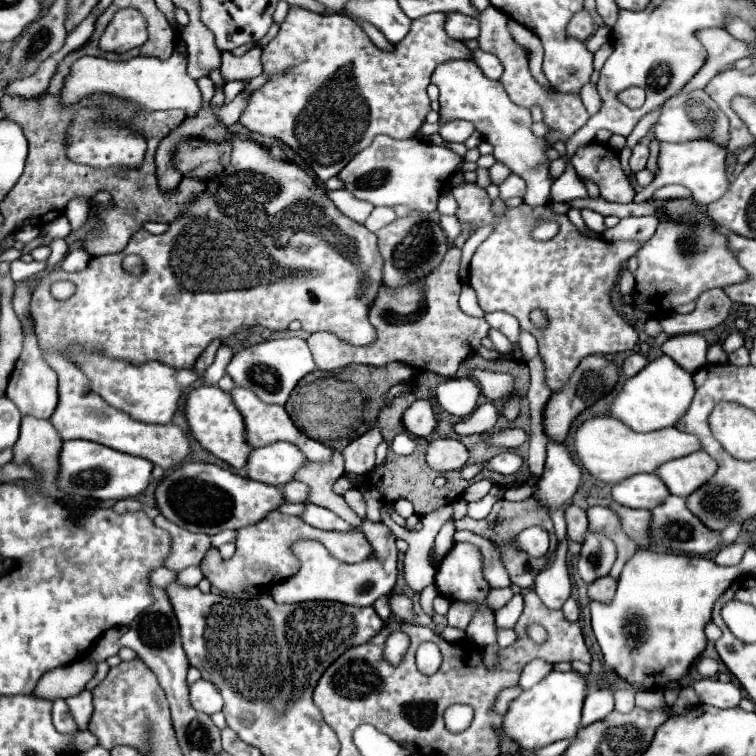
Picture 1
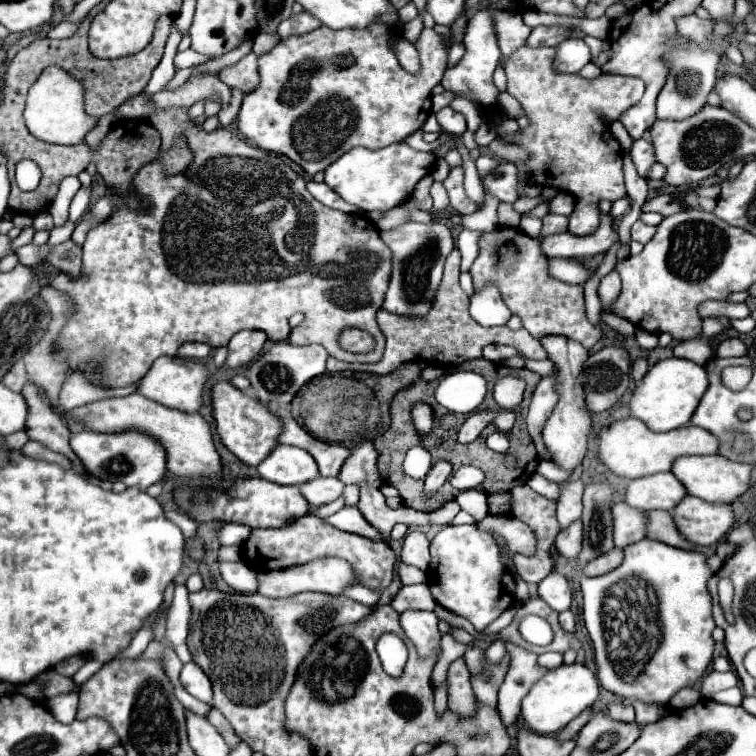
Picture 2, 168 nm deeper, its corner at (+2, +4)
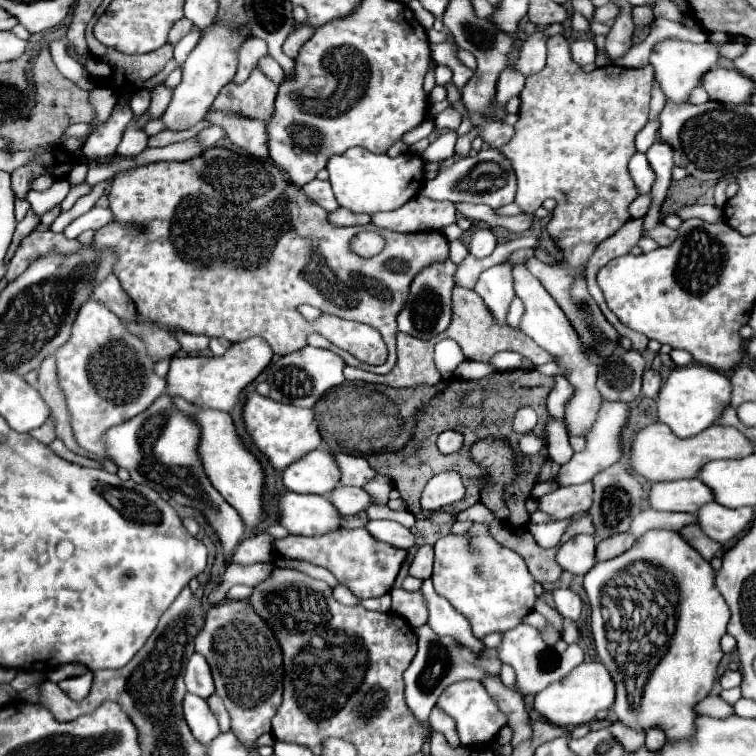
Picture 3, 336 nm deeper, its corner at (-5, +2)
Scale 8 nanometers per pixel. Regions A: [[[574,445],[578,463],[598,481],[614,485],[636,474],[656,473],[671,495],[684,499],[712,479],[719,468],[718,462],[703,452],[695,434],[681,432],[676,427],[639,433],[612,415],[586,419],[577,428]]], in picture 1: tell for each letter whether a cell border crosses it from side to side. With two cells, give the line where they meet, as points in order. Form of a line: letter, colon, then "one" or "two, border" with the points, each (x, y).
A: two, border (702, 451), (698, 450), (682, 457), (675, 457), (665, 461), (655, 472)

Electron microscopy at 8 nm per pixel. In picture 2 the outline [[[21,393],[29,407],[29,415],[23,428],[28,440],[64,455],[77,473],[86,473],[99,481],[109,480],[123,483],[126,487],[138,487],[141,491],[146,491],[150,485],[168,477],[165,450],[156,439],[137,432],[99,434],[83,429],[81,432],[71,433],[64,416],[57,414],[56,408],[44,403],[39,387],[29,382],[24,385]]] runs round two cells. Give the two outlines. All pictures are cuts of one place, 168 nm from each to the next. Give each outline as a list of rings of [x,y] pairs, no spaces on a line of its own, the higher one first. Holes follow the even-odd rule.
[[[26,383],[21,393],[29,407],[29,415],[23,428],[28,440],[36,441],[46,449],[64,455],[73,464],[74,471],[85,473],[83,464],[69,444],[71,432],[64,416],[57,414],[56,408],[44,403],[39,394],[39,387],[33,383]]]
[[[83,429],[71,433],[69,444],[83,464],[85,473],[99,481],[120,482],[126,487],[138,487],[141,491],[146,491],[150,485],[168,477],[164,448],[156,439],[142,433],[99,434]]]

